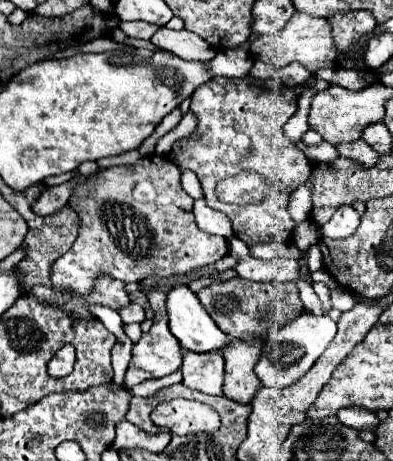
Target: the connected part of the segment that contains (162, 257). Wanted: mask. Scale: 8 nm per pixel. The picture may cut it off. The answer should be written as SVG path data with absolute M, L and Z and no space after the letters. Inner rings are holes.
M159 155L143 157L139 163L129 167L103 169L85 181L79 181L67 203L79 215L79 235L71 251L53 263L51 281L53 287L63 293L73 291L85 297L99 273L109 273L123 283L145 281L149 277L173 277L189 273L195 267L215 263L229 253L225 237L207 235L197 227L193 217L193 199L181 189L179 167Z

